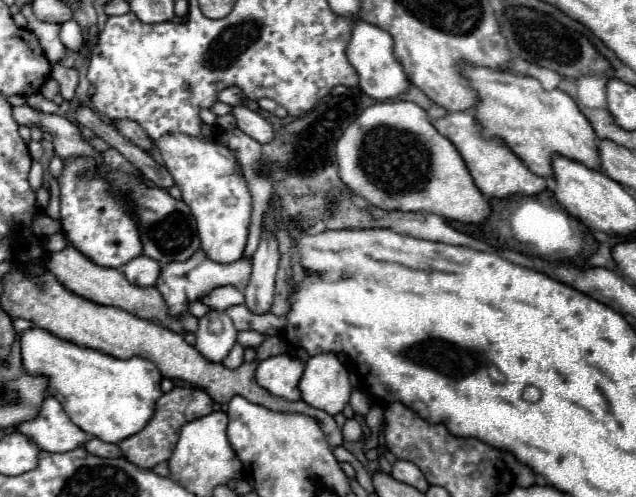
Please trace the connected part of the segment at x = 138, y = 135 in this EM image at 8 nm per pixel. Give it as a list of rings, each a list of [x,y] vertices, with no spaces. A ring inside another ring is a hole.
[[[118,120],[114,122],[116,128],[120,130],[122,136],[126,136],[130,142],[134,142],[136,146],[140,146],[142,150],[150,150],[152,148],[152,140],[146,136],[146,132],[136,124],[136,122],[128,122],[128,120]]]

